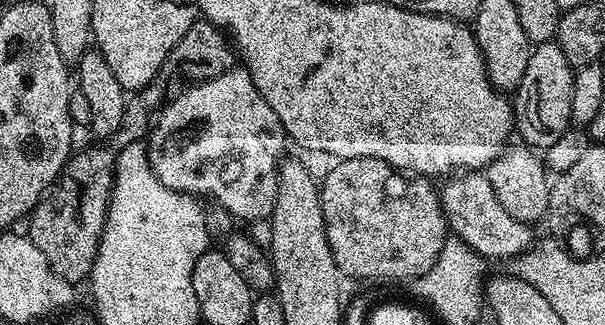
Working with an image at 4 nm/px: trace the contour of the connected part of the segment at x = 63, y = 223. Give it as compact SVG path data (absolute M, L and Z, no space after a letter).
M162 78L153 80L147 88L139 88L127 99L120 129L108 138L110 146L98 142L96 146L90 146L80 152L75 151L71 155L62 170L58 187L42 197L28 217L30 241L39 247L52 270L70 283L78 284L80 280L85 281L90 275L107 218L111 190L114 188L117 153L130 144L147 139L158 109L168 99L164 80Z

